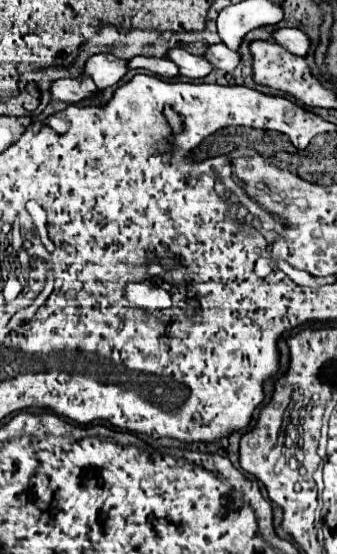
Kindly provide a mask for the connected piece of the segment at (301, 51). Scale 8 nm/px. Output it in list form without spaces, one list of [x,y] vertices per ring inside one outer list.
[[[282,28],[274,32],[274,38],[280,46],[284,46],[286,50],[290,50],[292,54],[298,56],[306,56],[310,50],[310,36],[304,34],[298,28]]]

